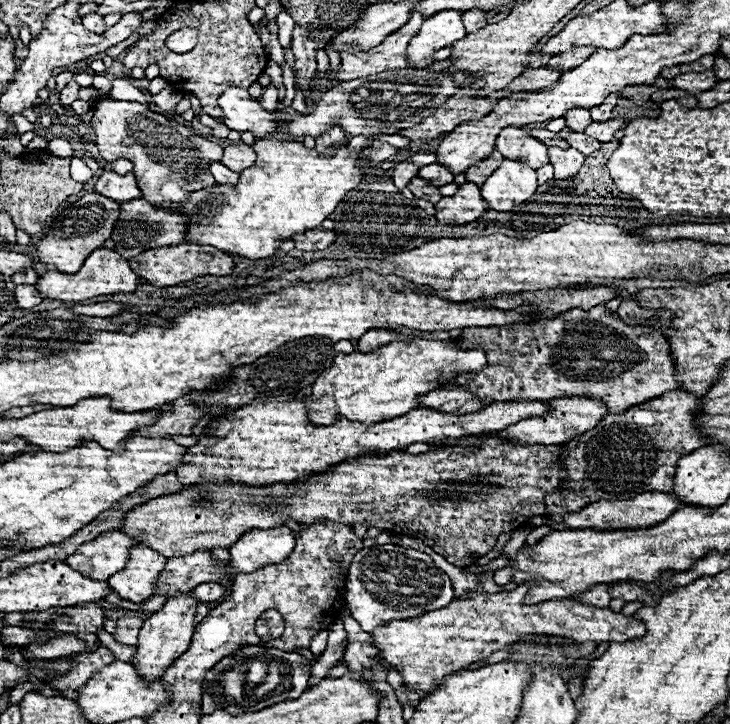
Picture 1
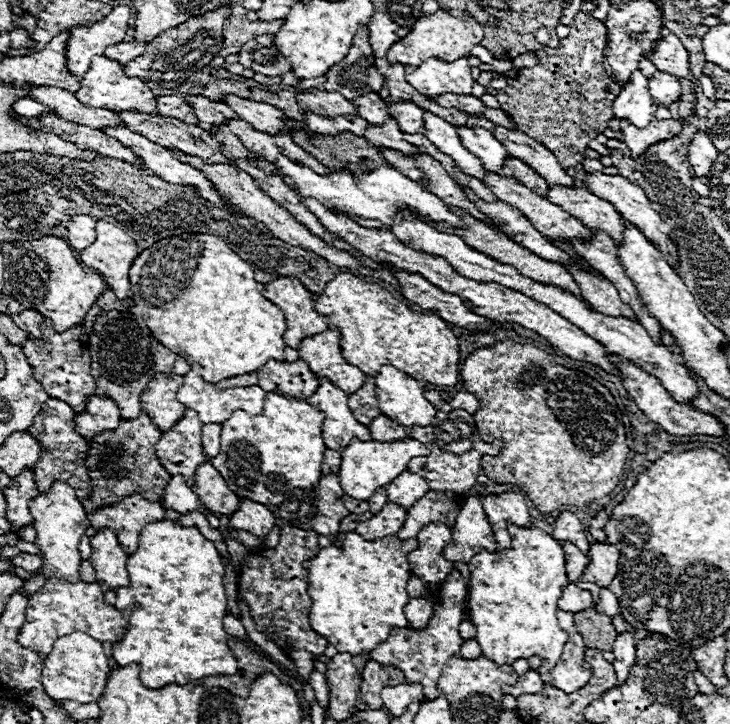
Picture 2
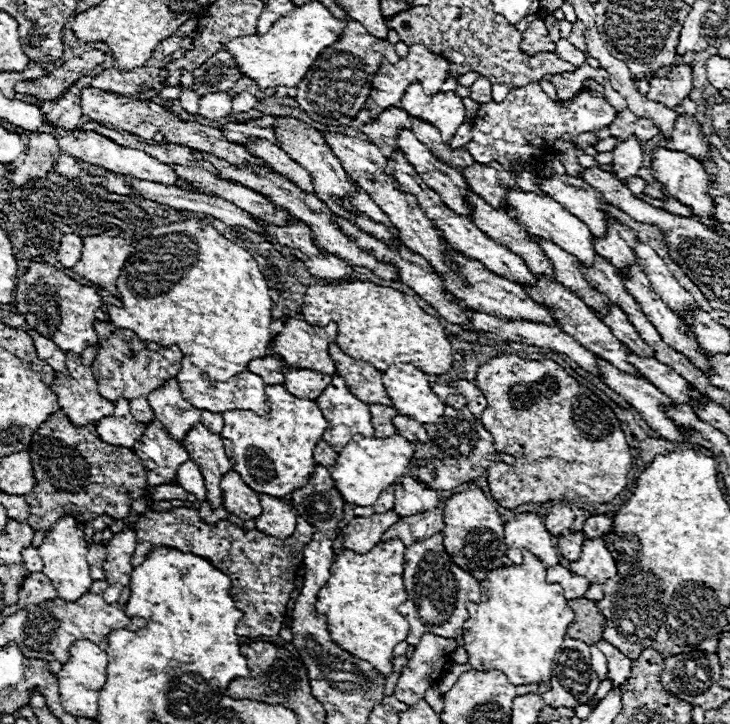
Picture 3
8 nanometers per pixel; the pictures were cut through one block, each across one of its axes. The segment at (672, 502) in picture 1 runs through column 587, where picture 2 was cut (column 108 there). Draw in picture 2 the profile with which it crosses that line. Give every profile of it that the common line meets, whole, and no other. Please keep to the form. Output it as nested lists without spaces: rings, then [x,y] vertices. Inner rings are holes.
[[[128,496],[120,504],[94,510],[88,514],[88,520],[98,530],[108,528],[116,532],[124,552],[130,556],[138,548],[138,538],[144,526],[164,520],[164,508],[144,500],[142,496]]]

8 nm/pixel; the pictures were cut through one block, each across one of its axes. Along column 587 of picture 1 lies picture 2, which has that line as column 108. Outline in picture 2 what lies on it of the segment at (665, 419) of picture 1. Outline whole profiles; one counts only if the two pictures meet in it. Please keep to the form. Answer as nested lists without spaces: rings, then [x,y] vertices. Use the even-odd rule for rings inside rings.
[[[142,412],[134,420],[122,420],[120,426],[112,432],[102,432],[94,440],[90,440],[86,468],[90,470],[88,476],[92,478],[92,494],[84,500],[84,510],[94,512],[96,508],[118,504],[122,498],[140,494],[150,502],[160,502],[164,496],[164,488],[172,474],[160,464],[156,458],[156,442],[160,440],[162,432],[154,426],[150,416]]]

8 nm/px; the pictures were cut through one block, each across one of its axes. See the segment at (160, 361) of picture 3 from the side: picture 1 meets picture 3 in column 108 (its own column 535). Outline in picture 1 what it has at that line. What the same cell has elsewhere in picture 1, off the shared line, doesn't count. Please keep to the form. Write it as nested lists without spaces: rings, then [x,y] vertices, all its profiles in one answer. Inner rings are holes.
[[[598,304],[592,310],[568,310],[552,320],[536,320],[530,324],[508,324],[492,328],[462,328],[462,334],[452,340],[458,348],[484,348],[488,366],[478,372],[460,372],[454,380],[444,382],[440,388],[460,386],[472,392],[484,406],[494,402],[514,400],[550,400],[562,396],[586,396],[602,400],[610,414],[622,414],[634,404],[642,404],[654,396],[662,396],[668,390],[676,390],[674,364],[670,358],[670,346],[664,336],[658,334],[658,322],[654,318],[648,326],[628,326],[624,320]]]

